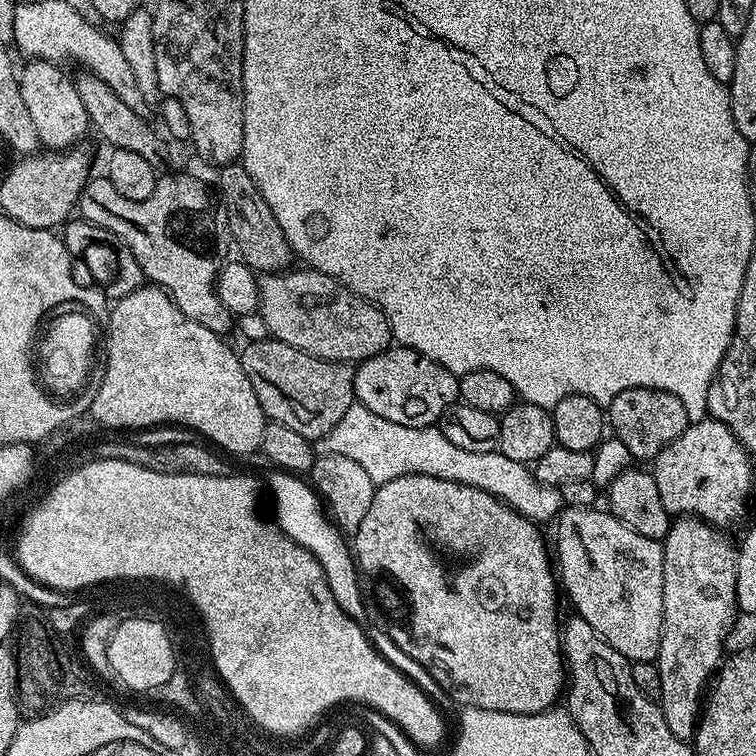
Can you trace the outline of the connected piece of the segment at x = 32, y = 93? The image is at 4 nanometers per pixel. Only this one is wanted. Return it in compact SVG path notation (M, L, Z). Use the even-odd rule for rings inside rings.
M32 58L27 61L25 68L21 67L18 72L20 89L22 90L22 102L26 102L26 111L30 113L30 118L34 121L34 130L38 130L38 138L41 145L48 150L68 150L72 143L83 134L89 131L90 125L88 115L82 106L82 98L78 98L73 77L64 73L65 69L59 64L53 64L51 60L41 60Z

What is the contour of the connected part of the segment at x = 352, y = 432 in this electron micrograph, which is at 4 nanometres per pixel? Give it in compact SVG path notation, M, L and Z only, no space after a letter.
M353 402L323 436L322 445L325 453L342 455L358 462L376 486L403 476L433 476L459 484L473 484L475 488L497 496L526 519L537 522L555 521L565 507L559 487L544 484L529 465L514 462L514 458L506 458L506 454L499 450L462 450L436 426L411 428L398 426L398 422L386 422L386 418L378 418L374 410L366 410L366 406L358 402Z

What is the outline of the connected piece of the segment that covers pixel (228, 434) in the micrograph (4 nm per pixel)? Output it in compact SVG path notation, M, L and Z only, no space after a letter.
M155 286L139 288L126 294L126 298L115 301L111 305L106 325L108 365L104 368L104 377L92 400L92 416L98 423L108 428L127 430L159 425L183 426L193 433L201 432L205 441L225 453L237 452L244 456L247 452L255 453L259 449L266 417L254 386L240 364L240 357L236 352L232 353L231 346L224 341L227 339L186 318L167 292Z

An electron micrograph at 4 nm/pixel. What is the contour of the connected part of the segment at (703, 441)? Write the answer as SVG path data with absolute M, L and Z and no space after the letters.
M705 418L689 423L688 429L674 442L667 444L655 458L650 471L658 482L658 494L662 494L662 506L676 518L695 518L713 526L736 524L748 508L748 491L752 488L752 464L749 453L734 438L734 434L722 422Z

